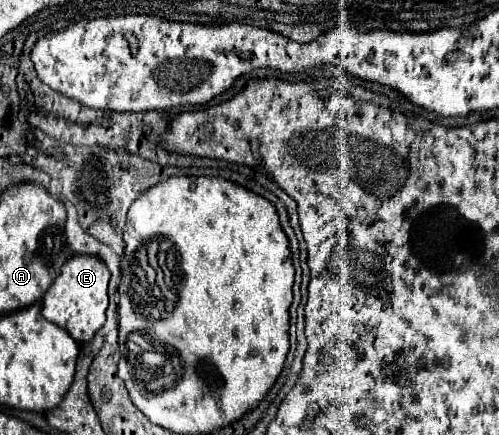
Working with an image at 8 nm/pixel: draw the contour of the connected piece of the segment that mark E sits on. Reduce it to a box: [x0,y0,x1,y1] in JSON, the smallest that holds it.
[42,256,110,342]

